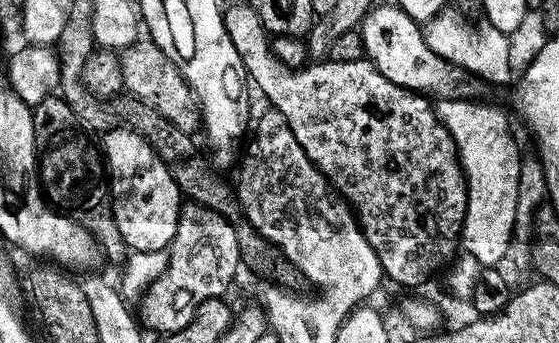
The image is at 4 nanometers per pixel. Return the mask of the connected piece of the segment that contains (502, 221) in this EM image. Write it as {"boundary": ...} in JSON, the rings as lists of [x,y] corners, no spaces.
{"boundary":[[[442,99],[436,104],[435,110],[437,118],[445,124],[455,141],[461,170],[465,173],[467,207],[460,242],[464,250],[473,254],[482,265],[496,265],[499,257],[503,257],[507,250],[509,242],[515,238],[515,197],[519,193],[517,182],[523,151],[517,148],[516,141],[509,136],[509,119],[505,116],[504,109],[479,102],[472,99]]]}

